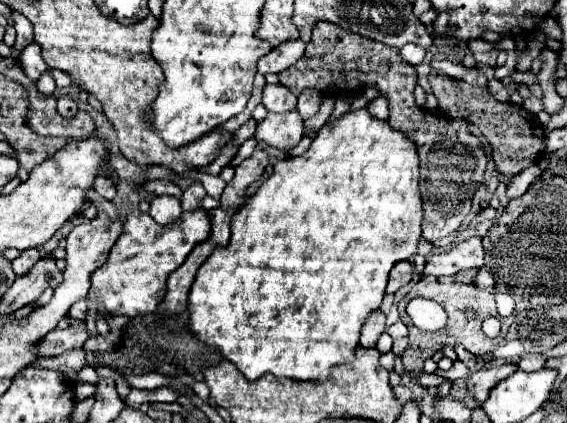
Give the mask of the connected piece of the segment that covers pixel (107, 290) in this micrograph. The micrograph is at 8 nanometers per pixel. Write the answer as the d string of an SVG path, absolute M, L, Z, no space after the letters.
M128 209L122 235L110 249L106 263L92 273L92 287L86 299L106 307L106 311L112 311L114 315L136 317L156 311L166 293L168 275L184 263L198 243L208 239L210 227L210 215L206 209L192 213L184 211L180 219L168 225L158 225L140 209Z

